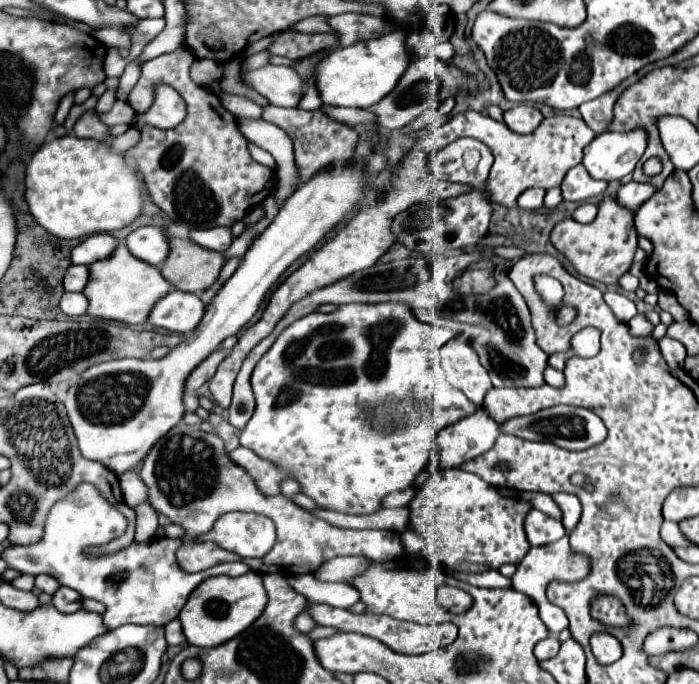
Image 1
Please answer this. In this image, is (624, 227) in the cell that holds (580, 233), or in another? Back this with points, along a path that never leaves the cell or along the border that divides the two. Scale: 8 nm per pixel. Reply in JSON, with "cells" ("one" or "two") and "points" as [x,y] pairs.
{"cells":"one","points":[[602,232]]}

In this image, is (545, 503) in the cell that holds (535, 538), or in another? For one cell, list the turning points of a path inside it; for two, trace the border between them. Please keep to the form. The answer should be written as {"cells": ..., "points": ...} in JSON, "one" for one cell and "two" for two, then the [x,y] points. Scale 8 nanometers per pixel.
{"cells":"two","points":[[532,509],[541,510],[542,512],[544,512],[544,514],[548,514],[548,516],[553,516],[554,518],[561,520]]}

